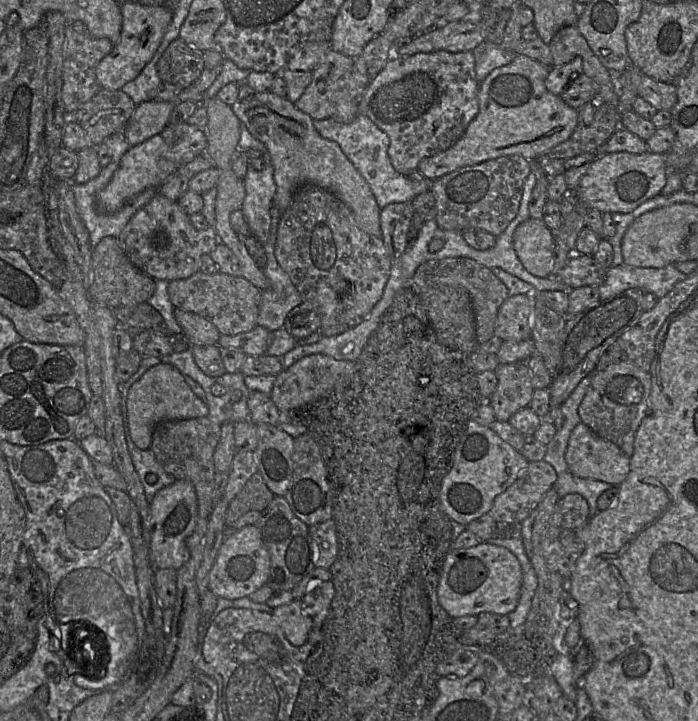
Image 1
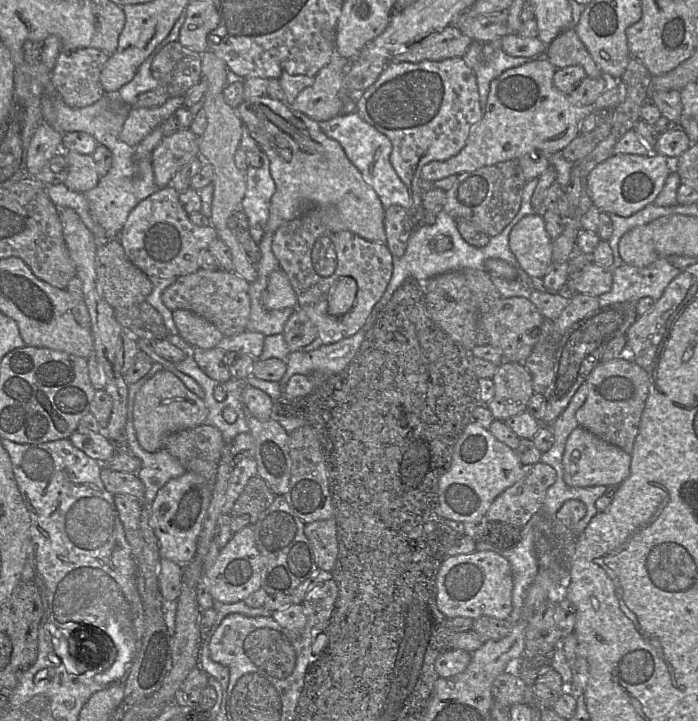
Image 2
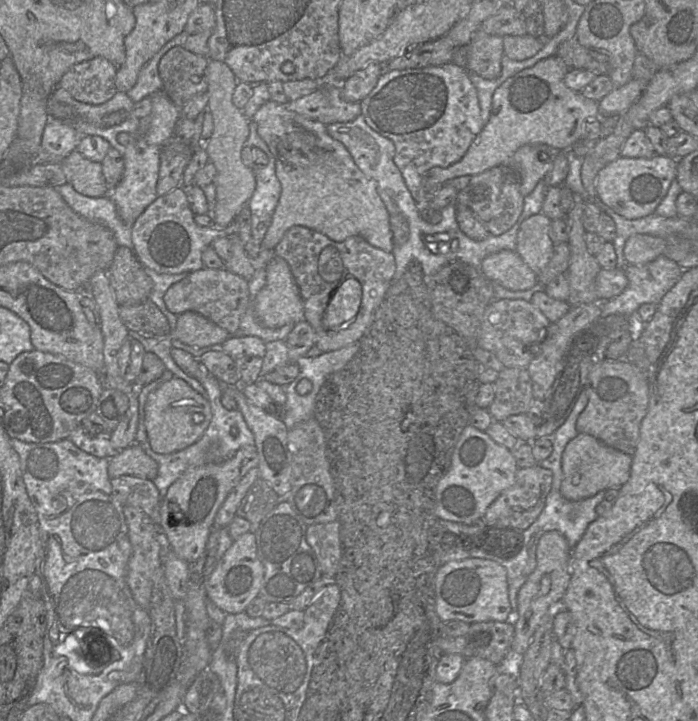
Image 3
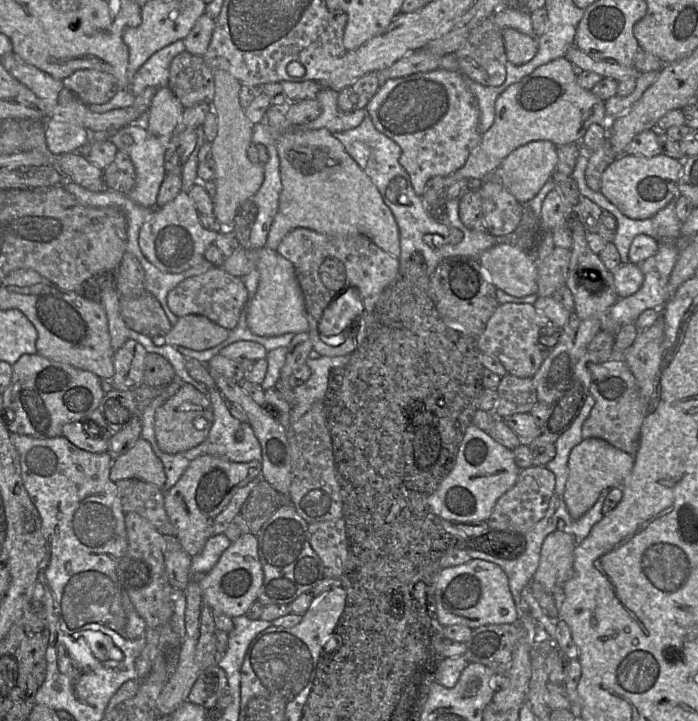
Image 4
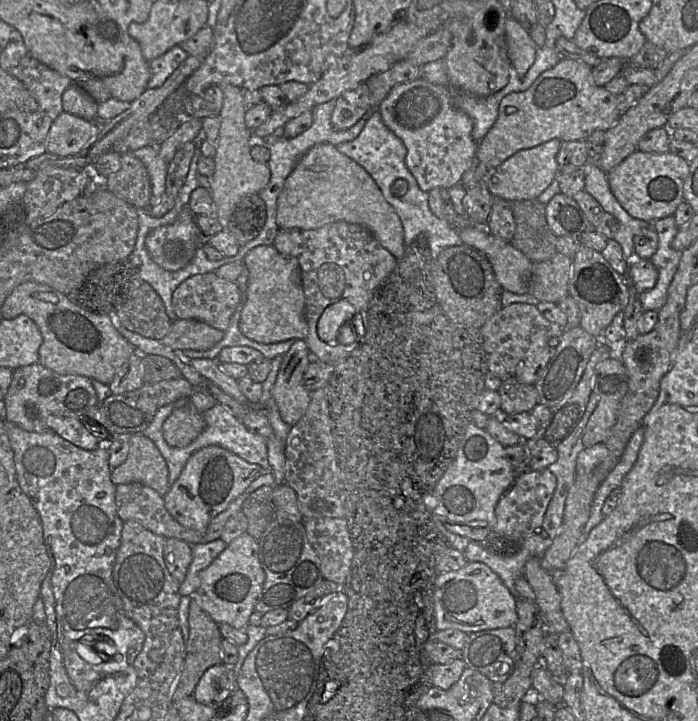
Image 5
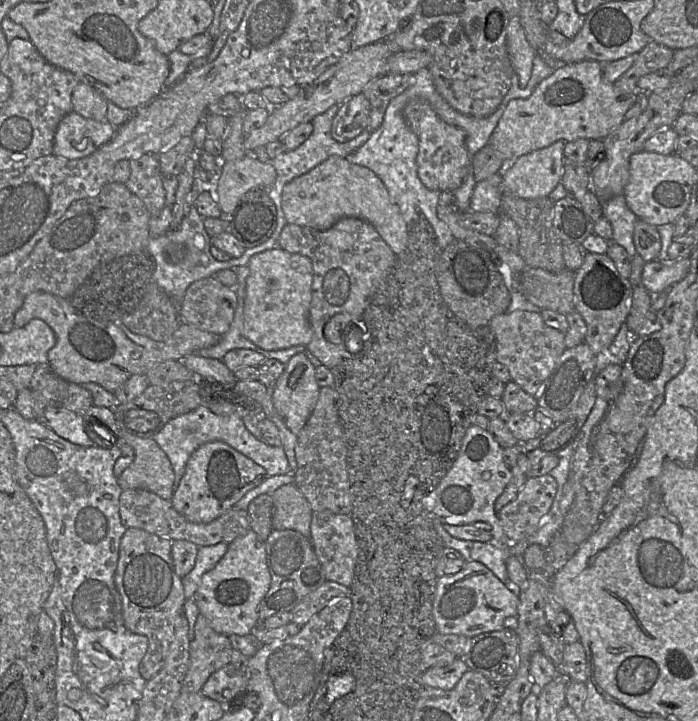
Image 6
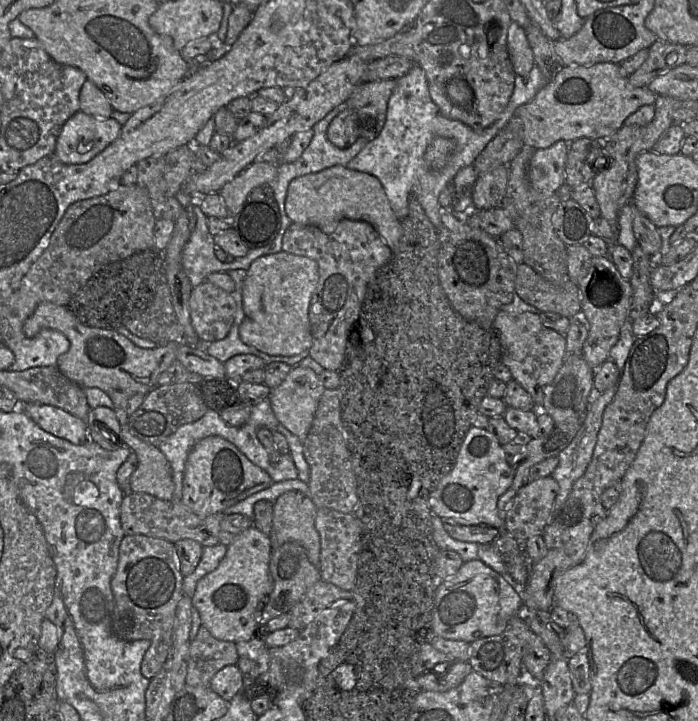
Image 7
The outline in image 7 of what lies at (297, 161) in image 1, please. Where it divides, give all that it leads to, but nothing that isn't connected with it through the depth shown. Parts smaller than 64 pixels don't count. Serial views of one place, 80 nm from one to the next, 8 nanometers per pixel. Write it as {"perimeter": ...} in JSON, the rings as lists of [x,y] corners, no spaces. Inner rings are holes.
{"perimeter":[[[343,165],[293,179],[288,186],[285,210],[293,223],[314,225],[325,233],[335,231],[343,218],[367,221],[392,251],[402,235],[401,219],[393,211],[380,180],[372,174]]]}

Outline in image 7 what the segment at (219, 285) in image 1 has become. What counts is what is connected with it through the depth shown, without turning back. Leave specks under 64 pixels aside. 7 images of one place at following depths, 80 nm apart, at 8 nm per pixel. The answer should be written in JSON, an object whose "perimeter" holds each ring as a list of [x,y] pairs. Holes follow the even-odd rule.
{"perimeter":[[[205,281],[192,289],[189,308],[193,328],[202,343],[228,335],[236,313],[232,293]]]}

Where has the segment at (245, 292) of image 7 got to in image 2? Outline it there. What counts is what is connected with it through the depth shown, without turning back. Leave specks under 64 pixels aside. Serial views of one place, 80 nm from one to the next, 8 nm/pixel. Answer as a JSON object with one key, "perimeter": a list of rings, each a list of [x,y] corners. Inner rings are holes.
{"perimeter":[[[282,270],[273,271],[268,278],[263,303],[268,310],[297,308],[298,300],[288,275]]]}

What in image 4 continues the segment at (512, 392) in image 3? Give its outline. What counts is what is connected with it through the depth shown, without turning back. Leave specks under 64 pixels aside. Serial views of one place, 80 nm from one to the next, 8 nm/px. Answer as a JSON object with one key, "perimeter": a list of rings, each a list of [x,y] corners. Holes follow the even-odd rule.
{"perimeter":[[[507,373],[500,379],[498,403],[494,416],[505,419],[518,413],[529,413],[538,402],[532,378],[519,378]]]}

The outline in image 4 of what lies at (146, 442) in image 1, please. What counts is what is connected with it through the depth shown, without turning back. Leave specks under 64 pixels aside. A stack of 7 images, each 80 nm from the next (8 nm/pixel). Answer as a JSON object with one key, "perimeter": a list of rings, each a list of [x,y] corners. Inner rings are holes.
{"perimeter":[[[182,383],[178,391],[160,406],[154,417],[155,437],[162,452],[176,454],[203,442],[213,423],[212,406],[208,395],[190,384]]]}

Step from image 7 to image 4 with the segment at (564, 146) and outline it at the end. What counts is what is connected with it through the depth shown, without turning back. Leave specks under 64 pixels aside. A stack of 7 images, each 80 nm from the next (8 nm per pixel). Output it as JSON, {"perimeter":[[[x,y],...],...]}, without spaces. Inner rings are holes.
{"perimeter":[[[550,141],[527,143],[512,151],[489,177],[502,184],[519,203],[526,204],[537,195],[547,181],[552,179],[557,163],[557,149],[558,146]]]}

